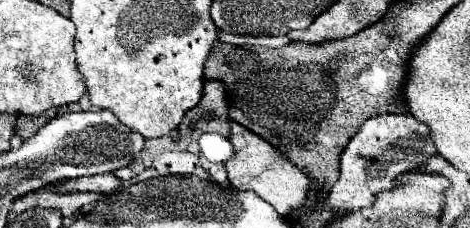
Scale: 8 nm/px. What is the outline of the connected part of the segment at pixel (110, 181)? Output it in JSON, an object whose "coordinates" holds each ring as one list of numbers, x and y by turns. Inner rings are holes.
{"coordinates":[[111,172,99,174,99,176,83,176,75,180,65,180,61,184,53,184,47,190,49,192,115,192,121,180,117,180]]}

